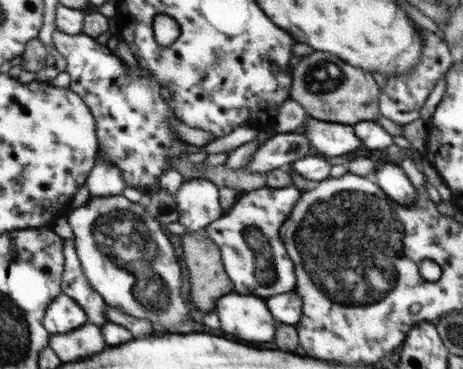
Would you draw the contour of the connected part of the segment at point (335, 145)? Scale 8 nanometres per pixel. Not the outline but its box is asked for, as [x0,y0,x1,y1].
[304,117,363,156]

